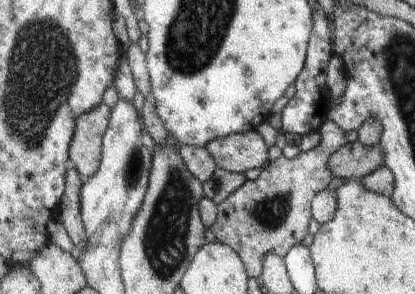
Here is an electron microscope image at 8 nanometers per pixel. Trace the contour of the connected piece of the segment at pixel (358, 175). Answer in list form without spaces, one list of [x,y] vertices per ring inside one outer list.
[[[351,137],[348,144],[329,157],[327,167],[333,177],[361,180],[365,175],[373,173],[378,166],[383,166],[383,163],[383,149],[379,143],[365,147]]]

